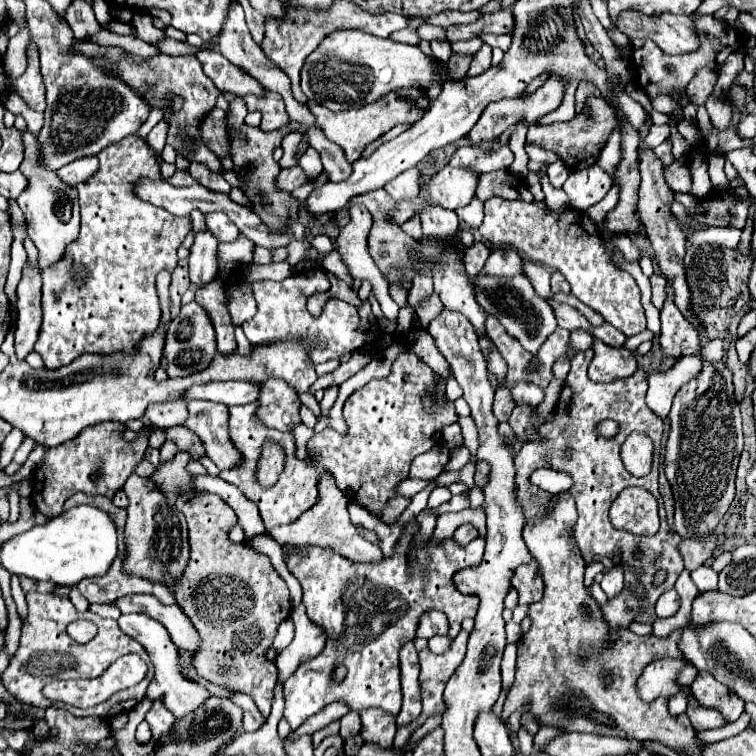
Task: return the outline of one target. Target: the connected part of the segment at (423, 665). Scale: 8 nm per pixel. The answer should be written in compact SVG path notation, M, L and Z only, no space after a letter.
M460 631L458 637L452 641L450 649L442 655L432 653L430 649L424 649L418 653L420 659L420 695L422 695L422 713L418 719L414 719L414 723L398 727L396 729L396 737L394 737L394 747L404 747L408 737L436 711L444 711L444 687L448 683L448 679L452 677L452 673L456 671L456 667L462 663L464 659L464 651L466 651L466 641L468 641L468 633Z

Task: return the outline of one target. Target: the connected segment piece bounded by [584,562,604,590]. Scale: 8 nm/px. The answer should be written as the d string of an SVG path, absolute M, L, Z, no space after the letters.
M595 562L589 566L586 567L585 573L584 573L584 585L589 590L590 585L594 582L595 576L602 572L604 569L604 566L602 563Z

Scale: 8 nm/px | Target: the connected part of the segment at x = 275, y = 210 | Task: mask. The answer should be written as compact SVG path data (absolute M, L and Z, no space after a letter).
M236 97L232 103L230 103L230 113L226 115L230 119L230 125L228 125L228 131L232 135L232 159L236 163L236 175L240 177L242 181L242 189L244 189L244 195L252 199L254 203L254 213L264 219L264 223L272 229L272 231L286 231L286 225L288 225L288 207L298 207L298 201L294 201L290 197L288 191L278 191L274 187L274 181L276 181L276 175L280 173L280 167L278 163L272 159L272 151L282 143L282 139L296 131L294 127L302 127L302 123L298 121L290 121L288 127L280 129L280 131L260 131L258 127L246 127L246 125L240 125L240 127L232 127L232 115L246 115L246 105L240 97Z

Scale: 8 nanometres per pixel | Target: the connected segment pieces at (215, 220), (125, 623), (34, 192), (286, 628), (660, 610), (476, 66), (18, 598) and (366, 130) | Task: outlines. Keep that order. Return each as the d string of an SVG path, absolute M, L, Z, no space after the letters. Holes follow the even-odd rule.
M224 213L206 215L206 227L218 237L218 241L234 241L240 235L236 225Z
M122 614L118 619L118 627L128 633L132 639L136 639L150 655L150 661L154 665L154 679L148 685L146 697L148 699L162 699L166 709L174 715L174 717L186 717L190 711L194 711L196 707L200 707L204 703L206 697L210 697L210 693L204 689L204 685L198 685L194 681L188 681L182 673L180 673L180 655L176 645L172 643L170 635L165 627L158 621L150 619L144 614Z
M26 131L22 133L24 137L24 161L20 165L20 171L28 177L30 185L24 191L24 195L20 195L16 201L28 221L28 235L34 241L36 249L38 249L38 265L40 271L44 271L46 267L52 267L54 263L58 263L64 257L64 251L68 247L68 243L76 241L76 235L80 231L80 213L78 213L78 191L70 189L66 183L62 183L58 179L56 173L46 171L40 163L40 155L38 155L38 143L36 143L36 135Z
M286 619L286 621L280 623L278 635L276 635L274 643L272 643L272 647L274 647L274 659L272 659L272 663L276 663L276 657L292 643L292 639L294 639L294 623L292 623L292 619Z
M670 589L664 595L660 595L660 599L656 603L656 615L658 617L672 617L672 615L676 615L678 607L680 607L680 597L674 589Z
M482 45L480 51L472 57L472 63L470 63L470 69L468 69L468 77L474 77L474 75L480 75L486 71L486 67L490 67L490 59L492 59L492 47L490 45Z
M11 575L10 579L11 579L11 593L17 606L17 612L19 613L19 615L24 617L28 612L26 595L24 594L20 586L19 577L17 575Z
M408 89L408 91L394 91L392 95L386 95L384 99L376 101L376 103L370 103L366 107L358 107L358 109L348 109L348 111L336 111L334 113L334 111L328 111L326 107L312 105L310 111L316 119L316 127L320 127L330 141L338 143L344 149L346 159L350 163L354 163L356 159L360 159L362 151L370 143L378 137L382 137L398 124L413 124L420 120L424 111L428 111L428 107L430 107L430 101L428 101L428 97L422 89ZM328 115L330 115L330 123L328 123Z

